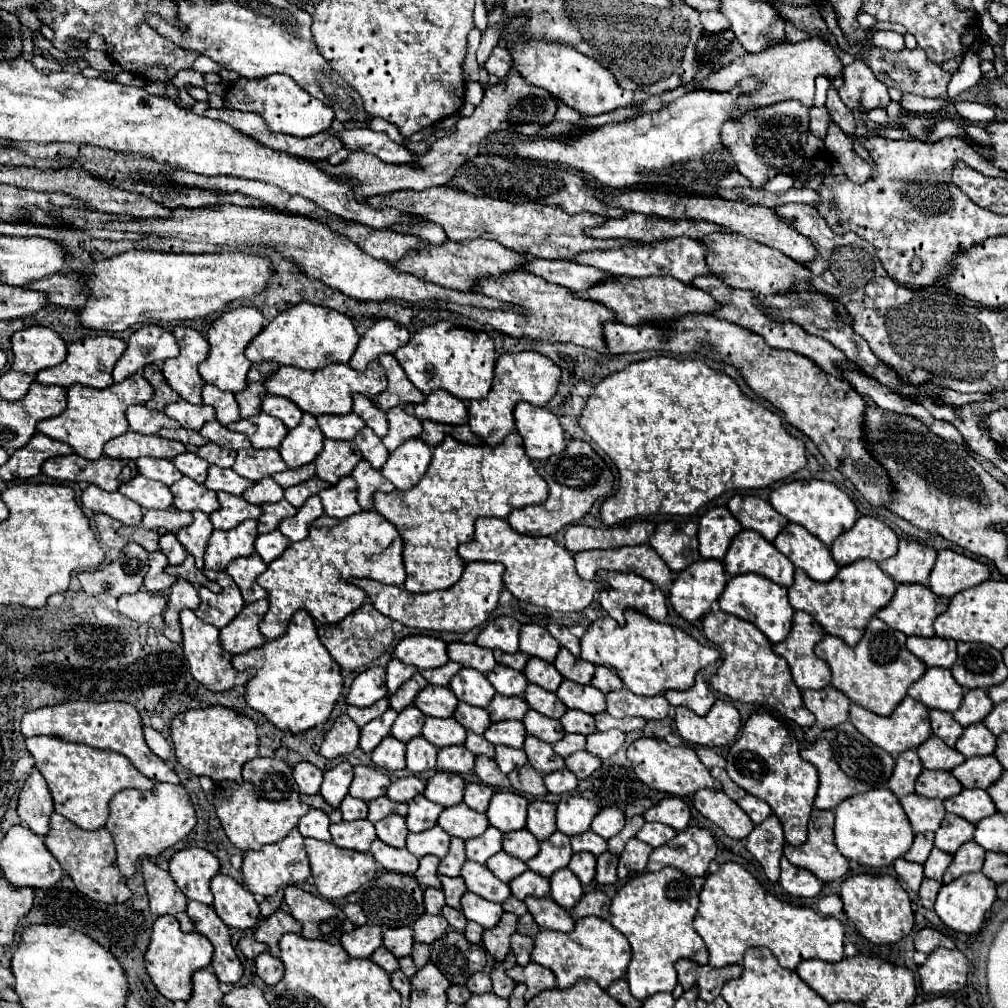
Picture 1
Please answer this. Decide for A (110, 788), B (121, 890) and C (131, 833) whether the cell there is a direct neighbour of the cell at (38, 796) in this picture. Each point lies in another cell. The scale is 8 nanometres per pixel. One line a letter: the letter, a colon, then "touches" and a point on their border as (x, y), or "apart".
A: touches (47, 786)
B: touches (49, 823)
C: apart

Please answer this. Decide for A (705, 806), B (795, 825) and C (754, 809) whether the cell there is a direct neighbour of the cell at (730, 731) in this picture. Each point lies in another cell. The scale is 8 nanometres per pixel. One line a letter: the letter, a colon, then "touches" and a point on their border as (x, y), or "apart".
A: apart
B: touches (737, 736)
C: apart

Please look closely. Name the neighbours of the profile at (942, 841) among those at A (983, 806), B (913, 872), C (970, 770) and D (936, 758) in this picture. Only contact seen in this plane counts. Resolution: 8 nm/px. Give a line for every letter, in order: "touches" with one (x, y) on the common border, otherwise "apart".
A: touches (961, 817)
B: apart
C: apart
D: apart

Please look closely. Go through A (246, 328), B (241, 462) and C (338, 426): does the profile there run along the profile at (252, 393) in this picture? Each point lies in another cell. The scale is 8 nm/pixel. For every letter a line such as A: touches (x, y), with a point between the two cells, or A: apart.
A: touches (244, 387)
B: apart
C: apart

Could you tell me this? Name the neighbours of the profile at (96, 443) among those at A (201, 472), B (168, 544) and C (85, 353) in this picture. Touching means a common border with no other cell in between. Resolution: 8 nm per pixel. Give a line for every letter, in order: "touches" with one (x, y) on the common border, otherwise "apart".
A: apart
B: apart
C: touches (90, 387)

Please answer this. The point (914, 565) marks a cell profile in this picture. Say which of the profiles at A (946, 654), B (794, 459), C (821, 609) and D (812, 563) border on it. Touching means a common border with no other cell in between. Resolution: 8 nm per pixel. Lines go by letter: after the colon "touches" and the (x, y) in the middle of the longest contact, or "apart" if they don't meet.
A: apart
B: apart
C: touches (886, 573)
D: apart

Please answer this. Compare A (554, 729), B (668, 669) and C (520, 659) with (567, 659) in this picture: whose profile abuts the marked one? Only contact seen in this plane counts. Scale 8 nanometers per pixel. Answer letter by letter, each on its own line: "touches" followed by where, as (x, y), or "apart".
A: apart
B: touches (588, 661)
C: apart

